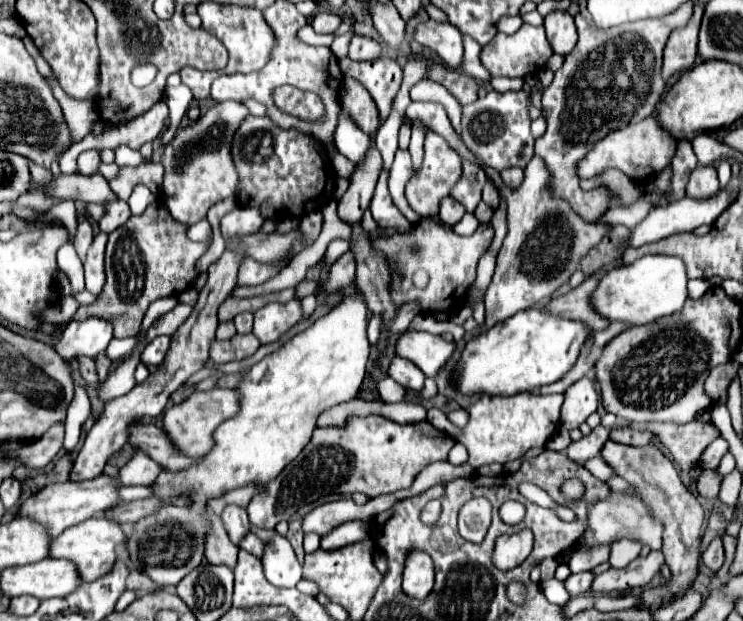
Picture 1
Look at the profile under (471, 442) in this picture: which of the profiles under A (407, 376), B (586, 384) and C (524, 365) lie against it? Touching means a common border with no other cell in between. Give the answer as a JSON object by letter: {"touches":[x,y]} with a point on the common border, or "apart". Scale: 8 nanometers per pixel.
{"A":"apart","B":{"touches":[562,403]},"C":{"touches":[508,394]}}

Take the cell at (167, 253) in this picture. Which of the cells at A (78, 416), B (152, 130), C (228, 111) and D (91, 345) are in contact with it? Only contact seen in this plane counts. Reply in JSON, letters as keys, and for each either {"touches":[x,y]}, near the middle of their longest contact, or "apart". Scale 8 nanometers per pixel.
{"A":"apart","B":"apart","C":{"touches":[170,215]},"D":{"touches":[98,316]}}

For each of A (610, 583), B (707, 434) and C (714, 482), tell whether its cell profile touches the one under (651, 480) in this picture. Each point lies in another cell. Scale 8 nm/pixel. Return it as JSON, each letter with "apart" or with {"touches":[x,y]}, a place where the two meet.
{"A":{"touches":[664,557]},"B":{"touches":[669,458]},"C":{"touches":[697,495]}}

